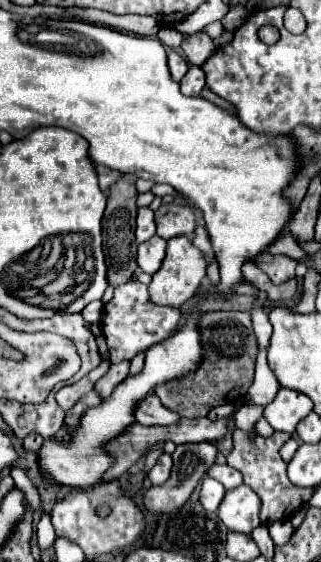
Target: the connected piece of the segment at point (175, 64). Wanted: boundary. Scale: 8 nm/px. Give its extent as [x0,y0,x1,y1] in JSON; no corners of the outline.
[169,51,189,81]

